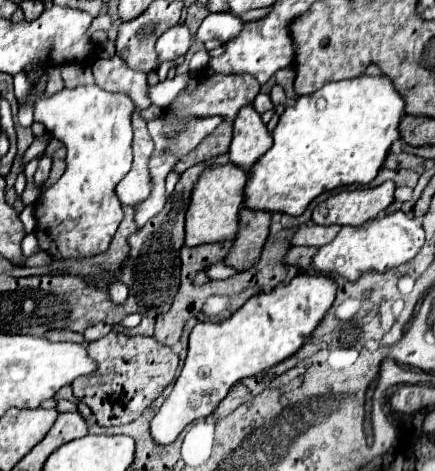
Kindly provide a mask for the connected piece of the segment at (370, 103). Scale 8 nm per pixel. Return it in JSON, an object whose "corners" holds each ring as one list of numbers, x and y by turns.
{"corners":[[356,76,350,80,340,80,328,84,314,94,300,96,294,104,290,104,280,116,278,126,272,132,274,146,254,164,250,172,250,180,244,190,246,206,254,210,266,212,284,212,292,216,300,216,306,206,320,194,350,186,350,184,370,184,376,178,376,172,382,168,390,146,400,140,400,120,404,118,404,96,396,90,394,82,382,76]]}

